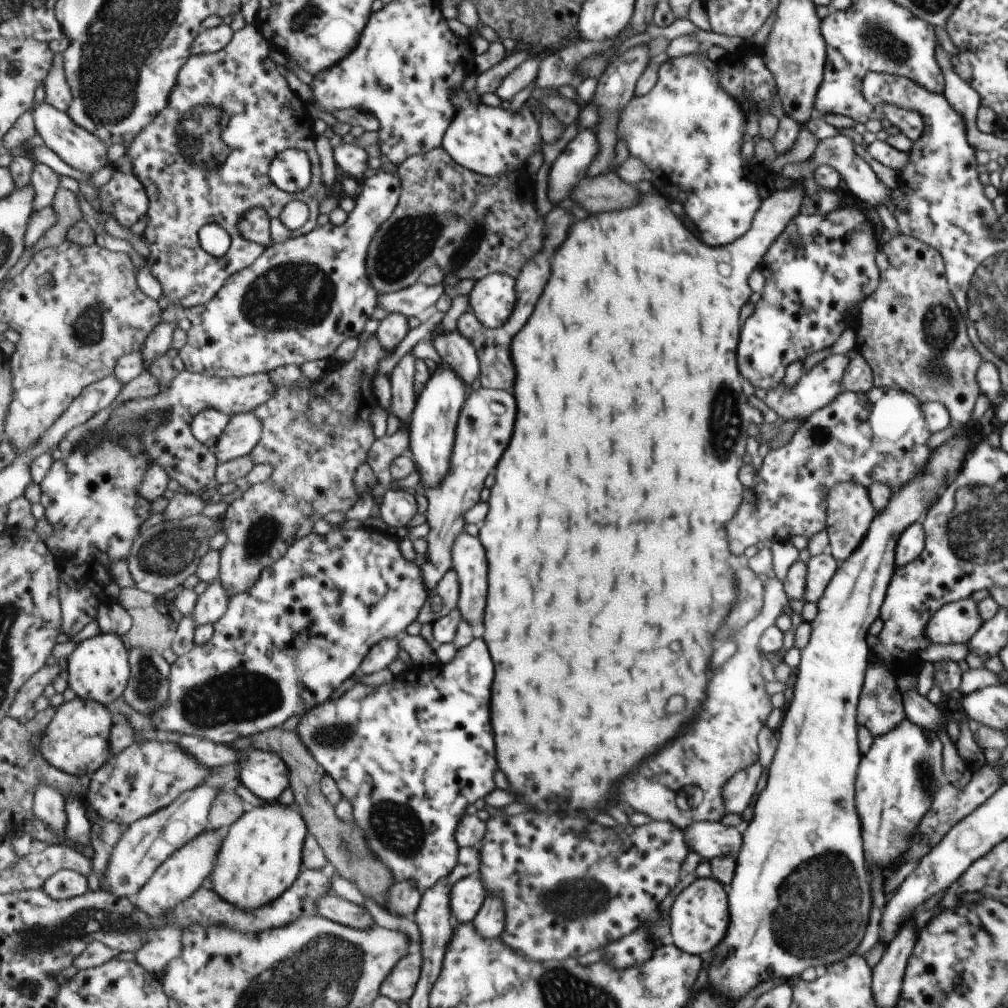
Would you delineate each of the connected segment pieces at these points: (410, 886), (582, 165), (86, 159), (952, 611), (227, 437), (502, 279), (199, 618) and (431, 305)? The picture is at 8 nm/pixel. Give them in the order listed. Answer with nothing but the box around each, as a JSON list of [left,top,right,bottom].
[[386,879,423,918],[547,130,597,204],[33,100,113,175],[923,597,982,643],[213,411,264,463],[469,273,517,329],[192,583,231,625],[378,282,446,323]]

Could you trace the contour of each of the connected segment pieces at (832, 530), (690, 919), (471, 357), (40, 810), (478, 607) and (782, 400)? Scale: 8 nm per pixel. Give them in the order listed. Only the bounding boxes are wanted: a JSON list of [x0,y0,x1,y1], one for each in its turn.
[[824,481,877,564],[669,878,731,954],[429,330,482,389],[34,783,68,840],[452,532,488,634],[762,354,848,421]]

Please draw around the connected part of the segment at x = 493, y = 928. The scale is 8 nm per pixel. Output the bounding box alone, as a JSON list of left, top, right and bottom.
[474,897,506,939]

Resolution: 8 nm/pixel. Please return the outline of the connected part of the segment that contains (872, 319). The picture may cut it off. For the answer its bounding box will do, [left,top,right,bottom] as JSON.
[852,235,981,426]

